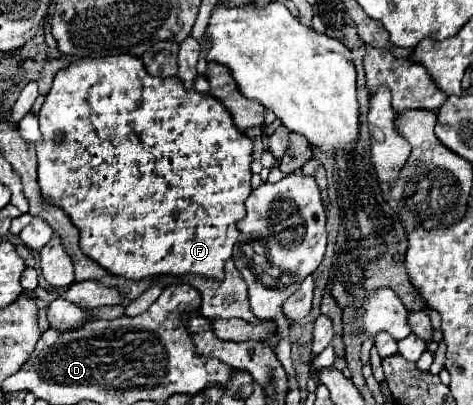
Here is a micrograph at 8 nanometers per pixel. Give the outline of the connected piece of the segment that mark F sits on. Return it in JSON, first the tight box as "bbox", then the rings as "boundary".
{"bbox":[36,55,252,279],"boundary":[[[118,55],[118,57],[86,57],[70,67],[56,73],[50,93],[38,113],[40,131],[44,141],[36,145],[38,155],[38,183],[42,195],[54,205],[62,205],[66,215],[80,231],[80,249],[108,273],[126,279],[144,279],[152,275],[202,275],[208,279],[224,279],[224,265],[232,257],[234,243],[238,241],[236,223],[246,215],[244,201],[252,193],[250,187],[250,163],[252,163],[252,139],[248,139],[238,127],[234,127],[232,115],[218,103],[218,99],[198,93],[194,89],[184,89],[178,77],[152,77],[146,73],[140,57]]]}

